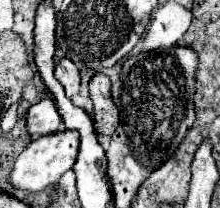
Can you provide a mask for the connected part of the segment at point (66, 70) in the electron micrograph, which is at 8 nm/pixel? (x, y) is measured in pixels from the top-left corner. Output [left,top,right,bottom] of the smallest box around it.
[55,59,79,97]

